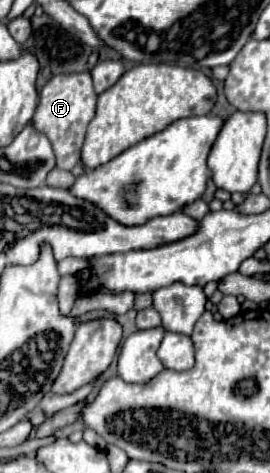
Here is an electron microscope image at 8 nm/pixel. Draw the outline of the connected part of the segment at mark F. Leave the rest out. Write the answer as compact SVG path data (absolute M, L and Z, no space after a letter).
M90 72L82 74L58 74L46 82L46 86L40 92L38 106L32 116L32 126L40 134L48 136L54 148L56 156L56 168L60 170L72 170L80 162L80 148L84 144L86 128L90 120L94 118L96 110L96 92L92 86Z

